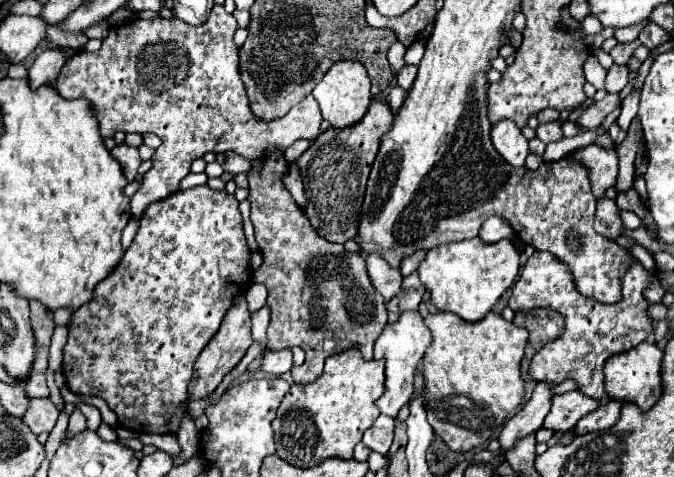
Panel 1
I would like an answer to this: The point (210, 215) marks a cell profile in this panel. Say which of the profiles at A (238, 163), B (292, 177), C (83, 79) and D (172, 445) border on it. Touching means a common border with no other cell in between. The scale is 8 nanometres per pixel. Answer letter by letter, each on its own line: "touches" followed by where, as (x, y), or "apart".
A: apart
B: apart
C: touches (157, 200)
D: touches (157, 433)

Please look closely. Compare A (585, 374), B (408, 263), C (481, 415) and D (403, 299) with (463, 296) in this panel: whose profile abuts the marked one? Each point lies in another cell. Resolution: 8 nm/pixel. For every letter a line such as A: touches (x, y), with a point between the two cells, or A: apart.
A: touches (514, 280)
B: touches (422, 260)
C: touches (463, 318)
D: touches (421, 280)

